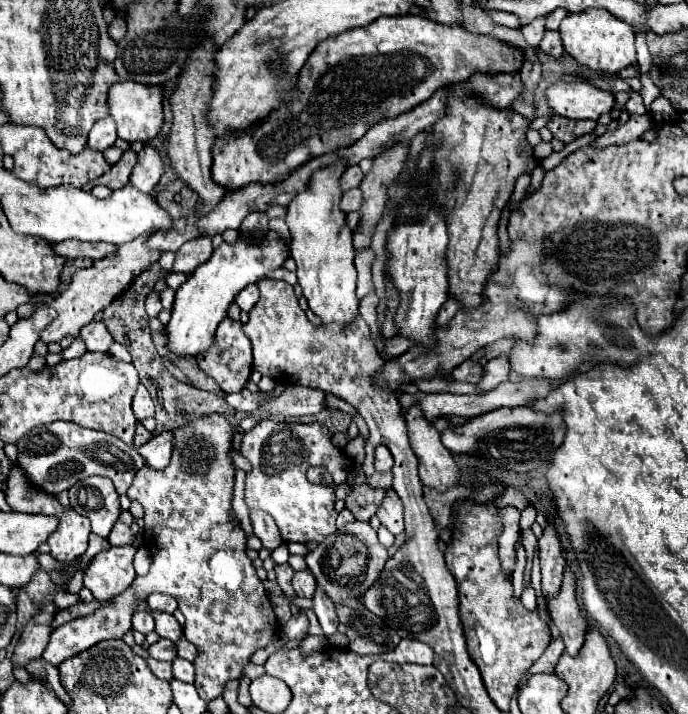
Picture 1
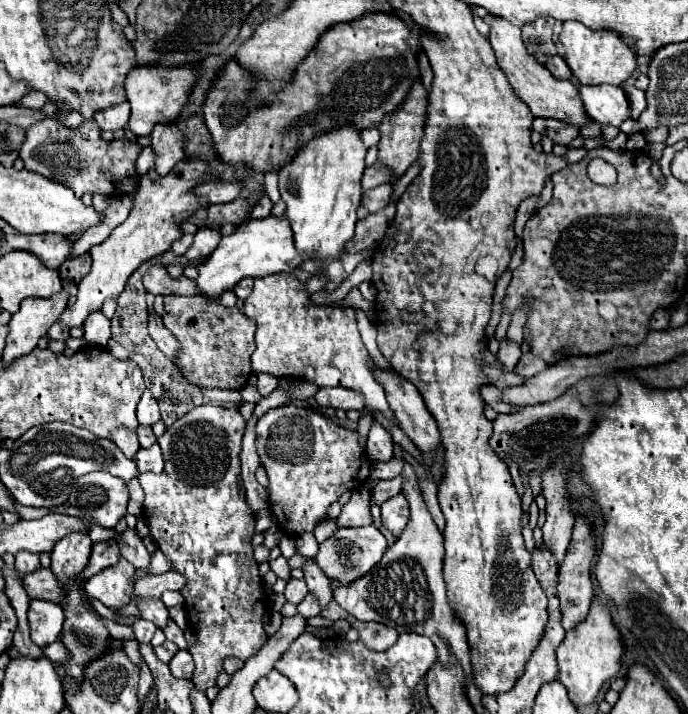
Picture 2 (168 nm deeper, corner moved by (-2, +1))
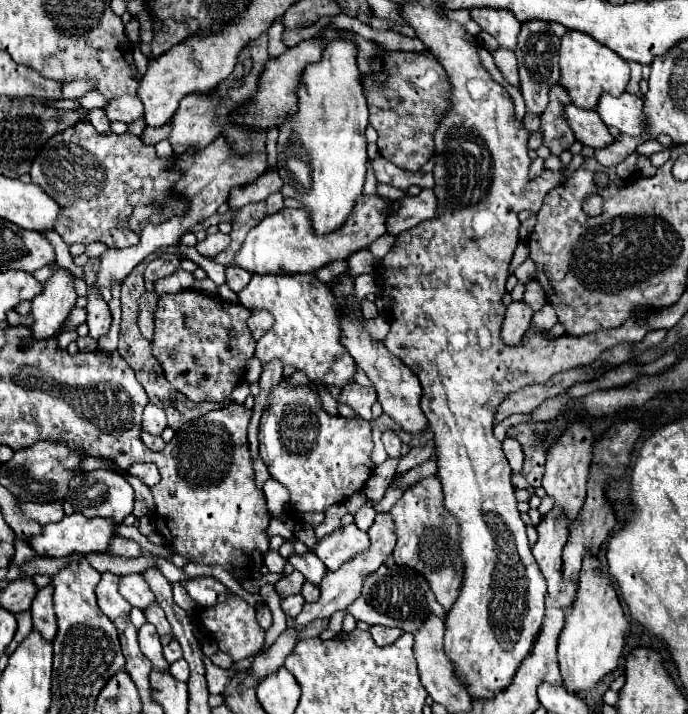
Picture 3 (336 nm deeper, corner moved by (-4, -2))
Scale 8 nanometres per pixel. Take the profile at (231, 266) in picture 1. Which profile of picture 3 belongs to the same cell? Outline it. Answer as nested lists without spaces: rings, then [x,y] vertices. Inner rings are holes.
[[[364,196],[362,202],[358,202],[358,210],[354,210],[354,218],[350,218],[350,222],[342,226],[342,230],[336,230],[326,238],[318,238],[310,230],[306,210],[282,208],[280,212],[266,216],[258,226],[250,228],[242,248],[234,256],[232,266],[244,268],[250,274],[306,274],[316,272],[318,268],[334,260],[346,260],[350,254],[366,248],[386,232],[386,226],[382,222],[382,202],[384,198],[380,196]]]

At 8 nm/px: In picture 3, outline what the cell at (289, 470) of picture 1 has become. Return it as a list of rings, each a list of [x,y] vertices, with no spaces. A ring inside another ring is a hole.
[[[286,378],[274,390],[274,398],[270,398],[262,420],[260,420],[260,458],[268,466],[268,472],[274,480],[284,484],[290,490],[290,508],[302,516],[306,512],[324,512],[326,508],[348,500],[352,494],[360,492],[370,478],[374,464],[370,460],[372,452],[372,430],[364,418],[342,418],[330,416],[324,412],[318,396],[310,392],[308,386],[296,386],[294,390],[286,390]]]

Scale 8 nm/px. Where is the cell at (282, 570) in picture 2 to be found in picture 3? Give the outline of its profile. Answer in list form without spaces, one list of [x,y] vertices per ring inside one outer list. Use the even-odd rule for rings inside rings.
[[[268,550],[266,556],[264,556],[264,564],[268,566],[270,572],[282,574],[282,572],[284,572],[284,566],[286,566],[286,560],[284,560],[276,550]]]

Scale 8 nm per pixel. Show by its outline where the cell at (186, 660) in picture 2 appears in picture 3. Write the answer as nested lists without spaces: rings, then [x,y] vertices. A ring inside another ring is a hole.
[[[184,658],[176,660],[174,664],[170,664],[170,674],[180,680],[180,682],[186,682],[188,680],[188,662]]]

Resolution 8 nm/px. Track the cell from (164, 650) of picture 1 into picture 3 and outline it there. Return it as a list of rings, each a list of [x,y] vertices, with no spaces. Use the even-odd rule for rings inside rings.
[[[172,640],[172,642],[164,648],[164,658],[166,658],[166,662],[168,662],[168,664],[174,664],[176,660],[180,660],[180,658],[182,658],[182,648],[178,646],[178,642],[176,642],[176,640]]]

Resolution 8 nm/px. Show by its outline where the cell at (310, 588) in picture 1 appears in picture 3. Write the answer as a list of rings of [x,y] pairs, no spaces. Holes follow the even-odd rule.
[[[292,594],[292,596],[288,596],[288,598],[282,600],[282,610],[284,610],[284,614],[286,614],[286,616],[292,616],[292,618],[300,614],[302,606],[304,606],[302,594]]]

